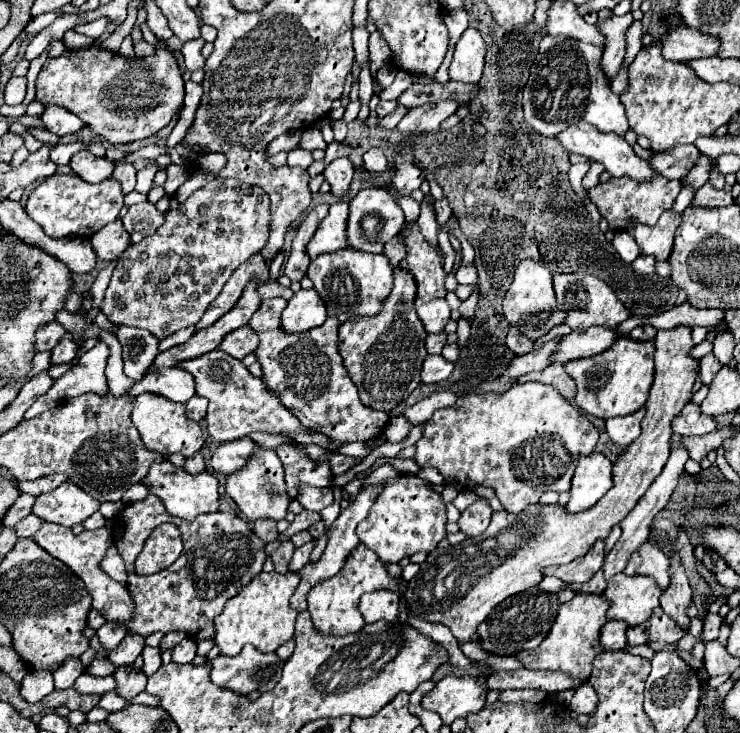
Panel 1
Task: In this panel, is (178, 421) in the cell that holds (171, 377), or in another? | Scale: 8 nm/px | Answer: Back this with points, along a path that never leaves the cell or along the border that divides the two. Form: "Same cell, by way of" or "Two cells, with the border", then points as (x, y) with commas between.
Two cells, with the border (133, 397), (149, 392), (153, 395), (165, 396), (165, 399), (171, 400), (172, 402), (185, 404)

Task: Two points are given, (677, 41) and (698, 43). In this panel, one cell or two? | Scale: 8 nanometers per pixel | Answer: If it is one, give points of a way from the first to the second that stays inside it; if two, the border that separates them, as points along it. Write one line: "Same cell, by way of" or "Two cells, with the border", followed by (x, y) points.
Same cell, by way of (688, 40)

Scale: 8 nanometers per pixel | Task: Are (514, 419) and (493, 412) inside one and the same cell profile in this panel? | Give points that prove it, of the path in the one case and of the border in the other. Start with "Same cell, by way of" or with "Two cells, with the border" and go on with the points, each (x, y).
Same cell, by way of (504, 412)

